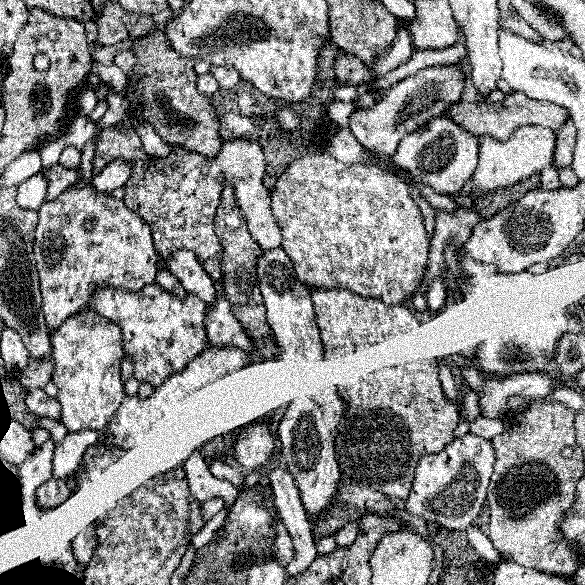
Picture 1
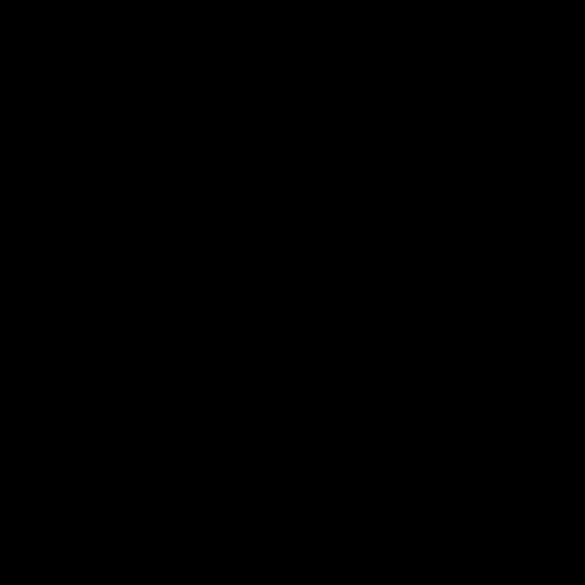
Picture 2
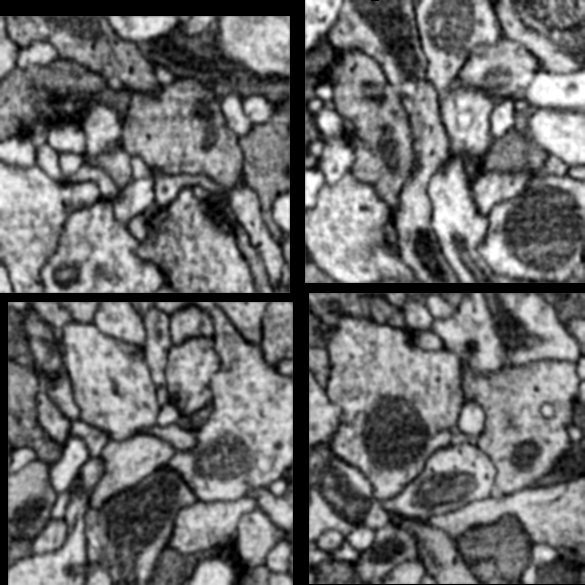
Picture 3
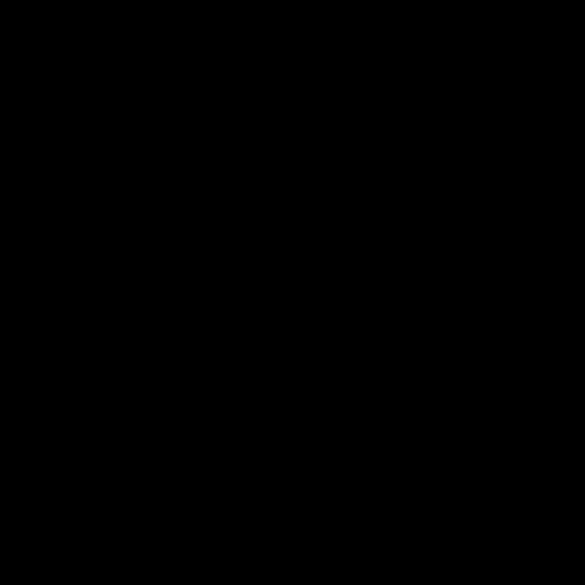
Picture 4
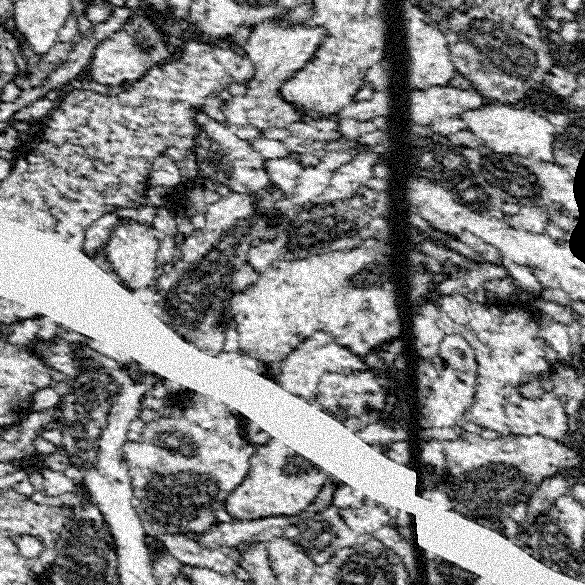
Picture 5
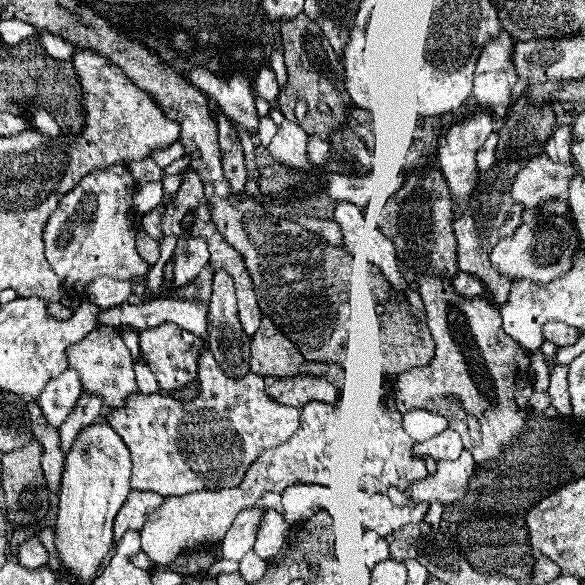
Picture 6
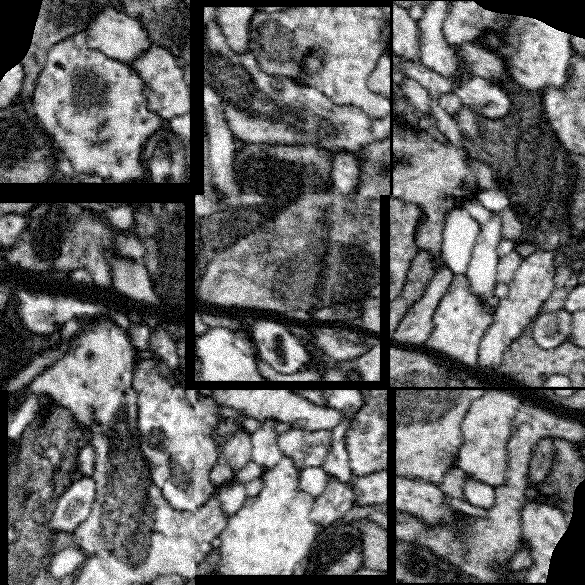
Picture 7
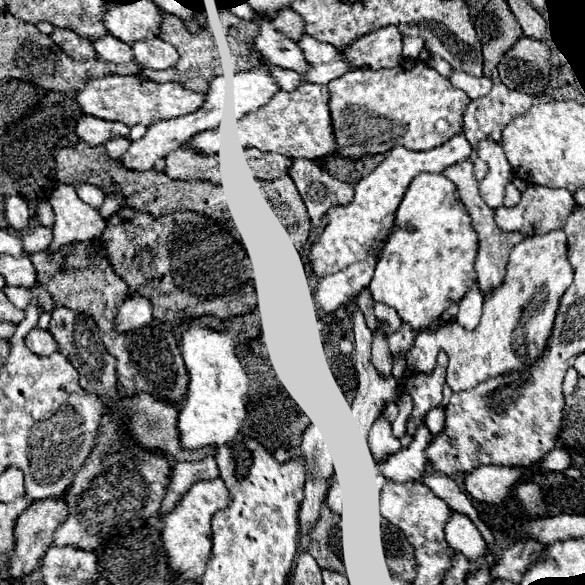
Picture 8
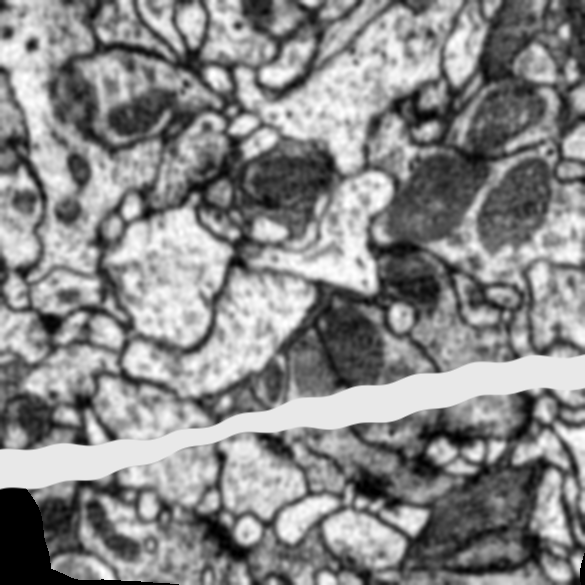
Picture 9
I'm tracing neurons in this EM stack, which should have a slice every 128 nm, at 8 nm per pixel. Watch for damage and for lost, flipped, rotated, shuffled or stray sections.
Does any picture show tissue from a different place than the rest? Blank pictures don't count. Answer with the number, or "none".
5

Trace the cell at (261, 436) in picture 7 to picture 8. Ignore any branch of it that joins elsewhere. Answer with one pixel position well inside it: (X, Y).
(499, 175)

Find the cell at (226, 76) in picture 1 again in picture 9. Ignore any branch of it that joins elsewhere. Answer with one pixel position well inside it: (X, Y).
(276, 78)

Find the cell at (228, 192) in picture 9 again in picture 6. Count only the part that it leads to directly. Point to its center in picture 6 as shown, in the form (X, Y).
(232, 151)

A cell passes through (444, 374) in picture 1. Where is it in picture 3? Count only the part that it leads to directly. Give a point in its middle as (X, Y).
(423, 341)

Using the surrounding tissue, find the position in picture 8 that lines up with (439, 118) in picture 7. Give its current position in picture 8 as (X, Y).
(29, 274)

